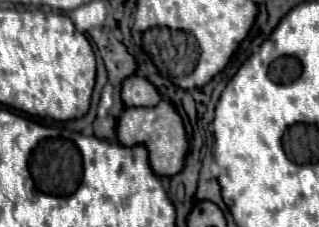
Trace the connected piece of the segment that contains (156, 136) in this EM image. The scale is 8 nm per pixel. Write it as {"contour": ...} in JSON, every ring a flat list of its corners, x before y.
{"contour":[[161,99,159,105,155,105,155,107,129,107,129,109,125,109,125,113,119,117,117,135,119,135,119,141,127,147,137,145,137,143,147,145,151,149,149,163,157,175,171,177,183,169,183,161,185,161,185,153,189,149,189,143,187,143,181,115,167,99]]}

